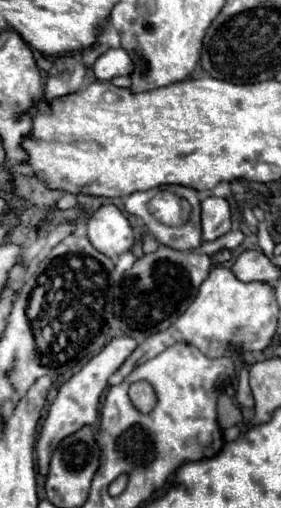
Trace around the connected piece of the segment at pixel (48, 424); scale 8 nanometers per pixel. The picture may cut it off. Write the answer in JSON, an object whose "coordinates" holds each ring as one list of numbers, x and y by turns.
{"coordinates":[[120,336,110,340,104,350,100,354,96,354,92,360,88,360,80,372,76,372,66,384,60,386,56,400,52,402,48,416,44,420,42,432,38,436,36,442,36,454,38,454,38,472,42,476,48,474,48,464,52,458,52,452,56,450,56,446,70,434,78,432,84,426,92,426,98,420,98,400,102,390,108,386,108,378,122,366,122,362,132,354,132,350,136,348,136,342,130,336]]}

